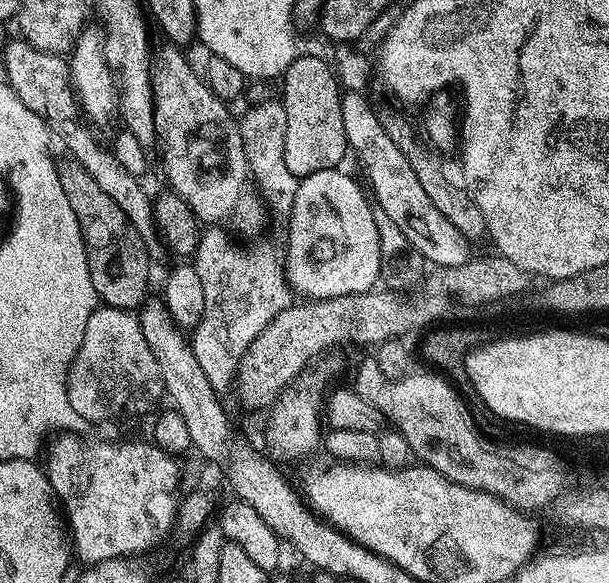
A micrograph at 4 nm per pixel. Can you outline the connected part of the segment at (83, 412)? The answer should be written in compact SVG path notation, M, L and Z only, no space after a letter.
M99 304L90 312L84 339L66 372L66 390L72 409L86 423L155 412L154 404L164 397L160 367L156 367L156 355L152 355L152 347L148 347L131 310Z

